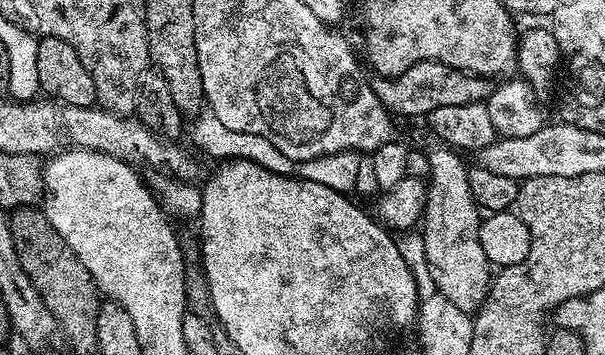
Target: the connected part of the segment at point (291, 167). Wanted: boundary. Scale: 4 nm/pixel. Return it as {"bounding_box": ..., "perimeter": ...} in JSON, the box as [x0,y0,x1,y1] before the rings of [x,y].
{"bounding_box":[193,110,360,194],"perimeter":[[[208,110],[199,112],[194,120],[196,120],[193,126],[194,140],[207,155],[215,157],[215,160],[247,159],[271,170],[272,173],[319,182],[320,185],[325,185],[336,192],[347,194],[355,189],[360,153],[339,151],[335,154],[320,155],[319,158],[297,161],[287,157],[287,154],[283,154],[267,138],[260,137],[259,134],[240,133],[237,130],[228,129],[213,112]]]}

